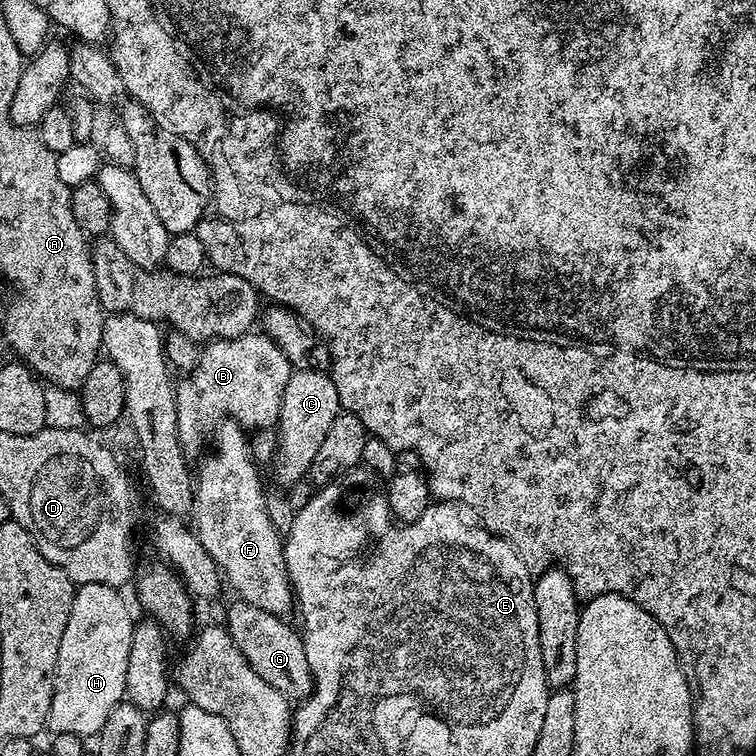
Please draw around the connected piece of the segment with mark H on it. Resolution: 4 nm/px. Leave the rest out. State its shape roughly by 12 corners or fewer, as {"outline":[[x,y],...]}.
{"outline":[[82,584],[47,727],[95,737],[126,696],[134,615]]}

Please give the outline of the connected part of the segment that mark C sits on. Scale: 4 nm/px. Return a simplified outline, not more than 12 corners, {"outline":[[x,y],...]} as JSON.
{"outline":[[293,371],[282,398],[278,483],[311,473],[341,412],[328,372]]}

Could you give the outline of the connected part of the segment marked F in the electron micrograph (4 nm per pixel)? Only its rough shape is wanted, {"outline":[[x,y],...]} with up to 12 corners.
{"outline":[[215,429],[194,531],[247,604],[293,611],[245,429]]}

